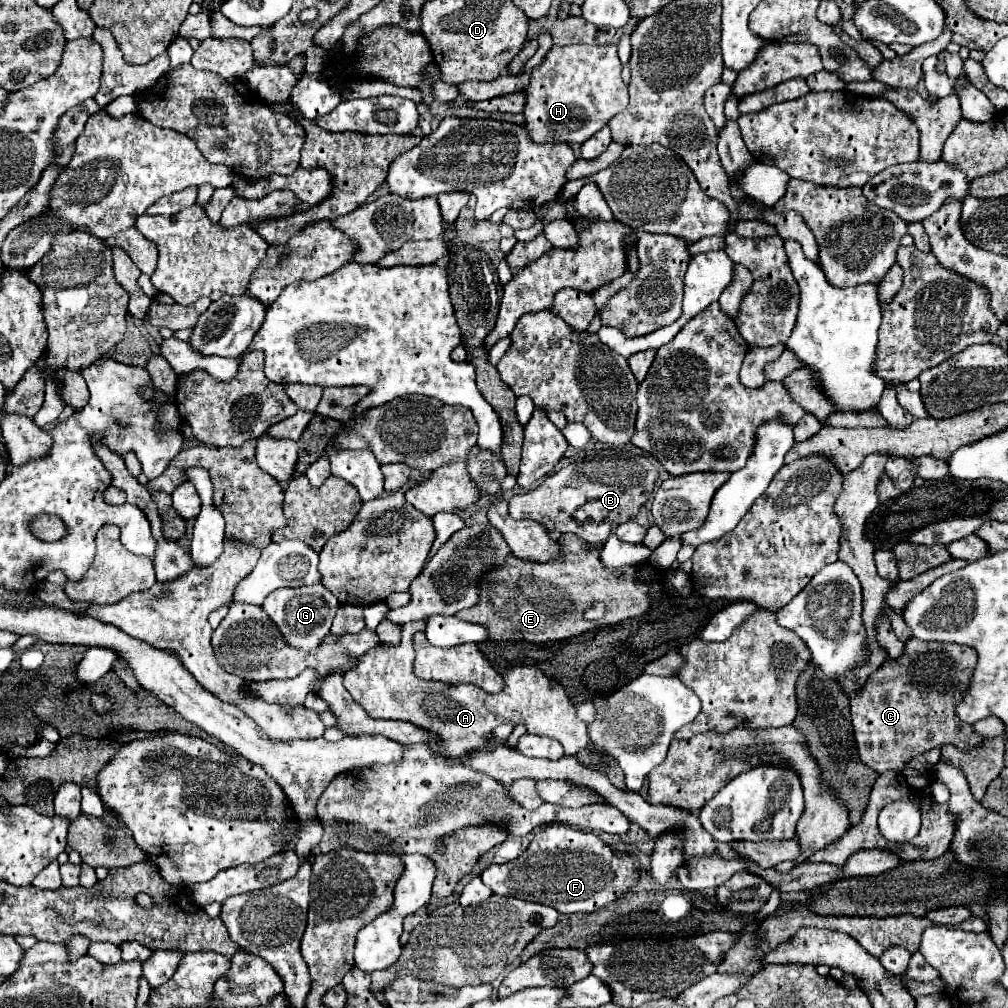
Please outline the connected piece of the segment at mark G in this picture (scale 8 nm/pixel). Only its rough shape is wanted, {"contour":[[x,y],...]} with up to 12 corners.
{"contour":[[321,584],[271,592],[263,610],[287,644],[315,652],[337,598]]}

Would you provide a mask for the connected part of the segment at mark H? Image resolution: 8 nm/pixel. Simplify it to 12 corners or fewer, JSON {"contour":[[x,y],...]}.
{"contour":[[553,46],[525,128],[583,144],[629,104],[615,46]]}

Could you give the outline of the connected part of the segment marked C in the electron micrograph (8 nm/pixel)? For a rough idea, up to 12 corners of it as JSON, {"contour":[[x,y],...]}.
{"contour":[[909,638],[851,698],[859,758],[983,742],[955,716],[969,646]]}

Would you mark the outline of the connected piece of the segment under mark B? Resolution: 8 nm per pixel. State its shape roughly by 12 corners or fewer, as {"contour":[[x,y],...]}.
{"contour":[[633,444],[595,448],[509,516],[595,550],[639,514],[659,472]]}

